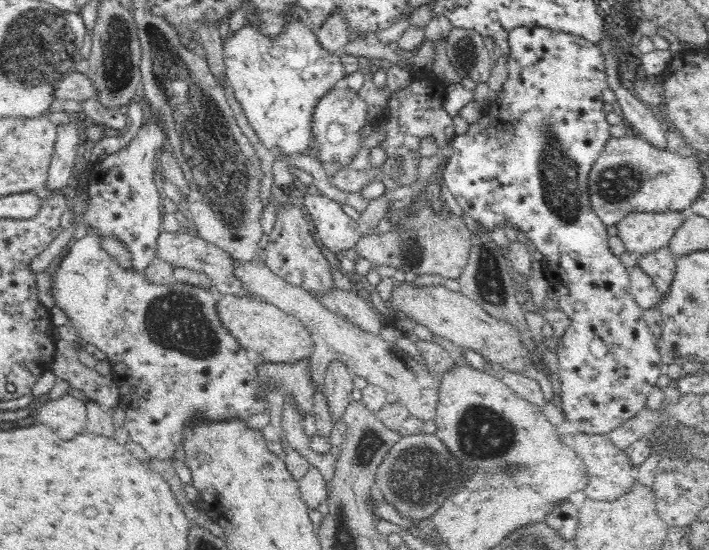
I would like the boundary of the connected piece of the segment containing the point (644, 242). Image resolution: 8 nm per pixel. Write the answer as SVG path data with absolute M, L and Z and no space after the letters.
M631 213L617 225L617 236L626 251L638 257L648 255L668 247L686 215L687 213Z

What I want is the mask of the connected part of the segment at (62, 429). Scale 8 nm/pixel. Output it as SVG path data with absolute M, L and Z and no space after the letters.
M65 394L34 410L38 422L52 426L60 438L76 438L86 422L86 408L80 398Z

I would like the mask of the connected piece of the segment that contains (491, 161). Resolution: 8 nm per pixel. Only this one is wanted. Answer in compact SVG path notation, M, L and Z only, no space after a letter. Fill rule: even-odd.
M520 27L510 30L508 34L508 45L510 45L510 54L506 60L506 66L509 69L509 79L503 86L503 93L497 98L492 96L492 104L482 111L481 119L475 125L470 126L470 130L465 135L456 136L453 140L455 155L450 162L445 162L445 171L443 172L446 185L454 195L463 213L468 214L476 222L480 222L489 230L493 231L500 225L505 225L510 221L517 229L526 232L528 238L532 239L538 252L546 256L546 260L552 260L558 266L558 274L553 274L551 284L556 282L568 290L568 296L562 300L576 300L576 304L588 304L588 306L559 306L564 314L571 320L564 336L559 338L556 358L558 359L558 380L560 382L560 393L557 398L558 408L563 414L563 420L569 422L576 430L586 434L603 434L608 435L610 431L624 426L642 410L646 409L648 396L652 394L658 377L664 374L665 365L661 359L661 352L658 346L658 338L650 330L650 326L643 317L643 308L634 300L632 293L629 292L629 269L626 269L618 257L613 256L609 250L608 230L594 211L591 210L588 196L587 178L589 170L600 151L608 142L608 124L604 120L602 112L602 90L607 88L605 79L605 62L601 49L595 44L580 38L572 36L565 32L554 32L545 28ZM594 342L606 346L608 352L592 352Z

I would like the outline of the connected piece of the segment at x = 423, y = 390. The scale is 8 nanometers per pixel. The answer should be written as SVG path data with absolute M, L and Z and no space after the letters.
M235 259L234 265L236 265L237 276L239 280L243 281L246 289L250 291L255 297L269 302L274 306L277 306L280 310L294 315L299 318L308 330L312 331L314 336L315 352L313 357L309 361L310 380L313 384L313 410L316 417L317 433L320 435L329 436L332 432L331 415L329 414L328 404L326 404L325 398L325 372L329 364L336 359L339 359L348 370L355 375L360 383L368 382L380 386L387 393L395 393L399 401L405 406L410 415L420 419L423 423L427 421L434 421L437 416L437 403L439 401L439 386L440 380L436 376L433 376L427 367L421 373L415 373L412 370L412 366L416 365L416 356L412 356L410 353L405 353L402 349L399 349L395 343L382 339L378 334L366 332L362 328L345 322L342 317L336 315L329 308L320 304L312 295L307 293L306 289L298 287L284 281L281 277L273 274L268 265L258 263L257 261L240 261Z

